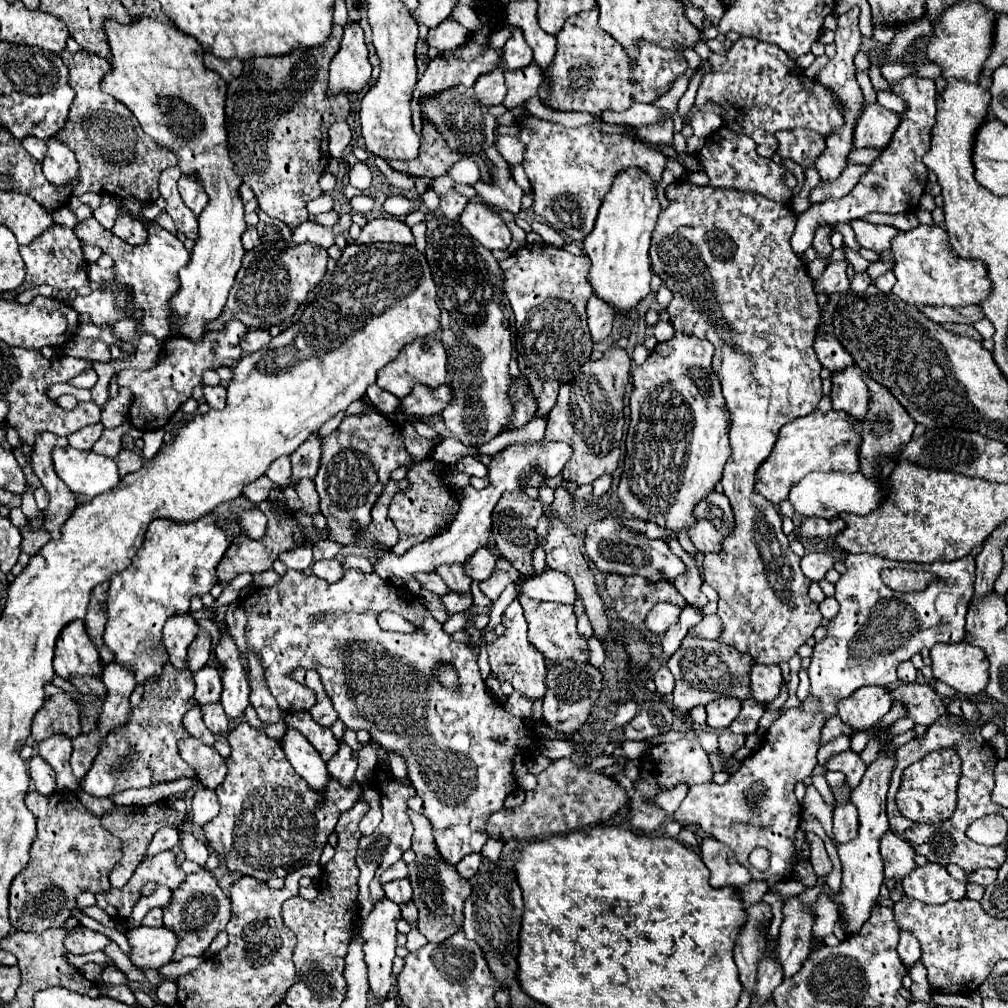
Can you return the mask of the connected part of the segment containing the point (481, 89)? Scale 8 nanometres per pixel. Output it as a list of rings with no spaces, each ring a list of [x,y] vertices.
[[[499,66],[497,70],[479,76],[479,80],[475,82],[475,86],[473,86],[475,94],[477,94],[479,102],[483,102],[485,106],[503,102],[505,92],[507,92],[505,80],[503,80],[503,72],[505,72],[505,66]]]

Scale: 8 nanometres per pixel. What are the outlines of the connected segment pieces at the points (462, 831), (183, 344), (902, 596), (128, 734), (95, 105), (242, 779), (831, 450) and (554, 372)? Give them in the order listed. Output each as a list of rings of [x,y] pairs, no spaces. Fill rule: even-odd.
[[[353,568],[347,570],[335,584],[329,584],[313,574],[289,570],[279,584],[271,588],[255,588],[241,600],[247,616],[247,644],[261,658],[267,686],[283,712],[309,710],[313,706],[315,700],[309,700],[309,690],[295,682],[291,672],[295,668],[315,670],[347,728],[355,732],[369,730],[371,738],[379,742],[381,748],[397,752],[407,760],[407,776],[417,794],[423,798],[423,814],[433,824],[437,848],[447,862],[457,864],[463,856],[481,852],[481,846],[487,840],[485,826],[489,816],[503,810],[505,798],[517,790],[513,760],[519,752],[529,752],[533,746],[531,738],[535,742],[535,734],[531,726],[525,724],[527,720],[511,716],[505,706],[487,692],[477,666],[475,650],[445,634],[427,606],[417,596],[401,590],[405,588]],[[381,610],[403,614],[403,618],[415,626],[415,632],[393,634],[381,630],[377,624],[377,614]],[[439,660],[451,662],[457,668],[461,680],[459,690],[451,692],[433,680],[431,668]],[[501,734],[507,744],[495,742]]]
[[[231,320],[227,322],[225,330],[209,332],[199,344],[193,344],[187,338],[167,338],[167,344],[163,346],[159,362],[153,370],[121,370],[117,374],[117,384],[133,392],[129,422],[143,432],[163,428],[171,420],[171,416],[181,408],[181,404],[185,404],[191,398],[193,388],[201,384],[203,370],[217,370],[221,366],[235,368],[241,354],[239,342],[247,332],[247,326],[243,326],[239,320]]]
[[[847,554],[845,564],[847,564],[847,572],[845,572],[845,574],[839,578],[839,582],[835,584],[835,588],[837,588],[837,592],[835,592],[835,600],[839,602],[841,608],[839,608],[837,616],[835,616],[835,618],[829,622],[829,626],[827,626],[827,638],[825,638],[823,642],[815,644],[815,648],[813,648],[811,664],[809,664],[809,670],[807,670],[807,672],[809,672],[809,678],[811,678],[811,694],[809,694],[809,698],[803,702],[803,708],[791,708],[791,710],[787,710],[783,716],[779,716],[779,718],[771,724],[771,728],[767,730],[761,748],[759,748],[753,756],[749,756],[749,758],[743,762],[743,766],[741,766],[741,768],[739,768],[739,770],[727,780],[727,784],[723,784],[723,786],[719,786],[719,784],[699,784],[699,786],[691,786],[689,792],[687,792],[687,796],[685,796],[685,800],[681,802],[679,810],[673,814],[673,818],[675,818],[677,822],[681,822],[683,826],[697,824],[705,834],[711,834],[711,836],[717,838],[719,842],[727,844],[727,846],[735,852],[735,860],[739,860],[739,864],[747,866],[747,870],[749,870],[751,876],[755,876],[755,878],[765,878],[765,874],[761,874],[761,872],[757,872],[753,866],[749,866],[749,860],[747,860],[749,854],[751,854],[751,850],[757,848],[757,846],[763,846],[763,848],[769,850],[769,860],[771,860],[771,866],[769,866],[769,870],[767,870],[769,876],[785,876],[785,874],[791,874],[791,872],[795,870],[795,864],[797,864],[797,860],[795,860],[795,834],[797,834],[797,828],[799,828],[801,804],[799,804],[799,800],[795,798],[795,792],[793,792],[793,790],[795,790],[795,784],[797,784],[797,782],[803,782],[803,780],[811,774],[811,770],[815,768],[815,764],[817,764],[817,750],[819,750],[821,726],[823,726],[825,718],[837,714],[837,708],[835,708],[837,700],[851,696],[857,688],[867,686],[867,684],[875,684],[875,682],[877,682],[877,686],[891,686],[891,684],[895,684],[895,682],[899,680],[897,674],[895,674],[895,668],[897,668],[903,660],[909,660],[913,654],[921,652],[921,648],[931,648],[931,646],[937,644],[937,642],[961,642],[963,636],[965,636],[965,616],[967,616],[967,608],[969,608],[969,602],[971,602],[971,596],[973,596],[973,584],[975,584],[975,558],[973,558],[973,556],[965,556],[965,558],[961,558],[961,560],[953,560],[953,562],[909,564],[909,562],[893,562],[893,560],[885,560],[885,558],[881,558],[881,556],[873,556],[873,554]],[[885,568],[923,570],[923,572],[931,572],[931,574],[933,574],[933,580],[927,584],[925,590],[919,590],[919,592],[895,592],[895,590],[891,590],[889,586],[885,586],[883,580],[881,580],[881,570],[885,570]]]
[[[167,662],[159,680],[145,686],[143,700],[137,708],[133,708],[127,724],[113,728],[101,740],[99,754],[85,776],[83,790],[93,796],[113,796],[129,788],[145,788],[193,776],[193,768],[179,756],[177,746],[179,740],[189,738],[189,732],[183,726],[183,716],[195,704],[193,692],[193,674],[189,670],[177,670]]]
[[[63,50],[61,60],[69,68],[69,84],[75,90],[67,124],[57,134],[57,138],[75,152],[79,162],[79,180],[71,184],[73,196],[83,196],[85,192],[109,192],[117,198],[135,196],[145,204],[155,202],[159,198],[159,174],[177,164],[175,154],[157,146],[141,130],[137,118],[125,108],[125,104],[101,92],[99,82],[111,68],[105,58],[87,50],[79,50],[75,54]]]
[[[241,722],[235,726],[229,736],[231,754],[225,758],[227,764],[227,776],[217,786],[217,796],[221,810],[219,814],[203,826],[207,844],[211,850],[219,854],[223,864],[229,872],[239,872],[247,876],[255,876],[257,880],[271,880],[271,878],[285,878],[289,872],[307,866],[317,864],[323,848],[327,846],[329,836],[333,834],[333,828],[341,816],[341,812],[355,806],[355,800],[361,794],[361,784],[355,780],[351,788],[343,788],[343,784],[335,784],[335,780],[327,782],[327,788],[323,792],[315,792],[289,764],[289,760],[283,754],[283,748],[275,738],[269,738],[265,732],[253,728],[247,722]]]
[[[811,412],[803,418],[795,418],[783,432],[771,452],[771,456],[761,464],[757,472],[755,492],[765,496],[771,504],[779,504],[787,498],[791,486],[795,486],[809,472],[857,472],[859,470],[859,432],[861,426],[855,426],[853,420],[843,412]]]
[[[541,242],[541,244],[525,244],[517,252],[513,252],[507,260],[501,260],[499,266],[505,276],[505,294],[515,314],[515,328],[517,328],[515,348],[519,352],[517,362],[521,374],[527,376],[529,386],[533,388],[535,398],[539,402],[537,416],[547,416],[555,406],[561,384],[573,380],[579,374],[579,368],[585,362],[589,362],[593,352],[593,340],[587,330],[587,314],[585,314],[587,300],[591,298],[591,284],[587,284],[587,270],[591,270],[591,264],[587,256],[573,256],[563,248],[555,248]]]

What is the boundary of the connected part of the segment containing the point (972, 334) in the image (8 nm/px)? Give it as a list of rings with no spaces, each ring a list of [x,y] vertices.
[[[947,322],[947,324],[943,324],[949,332],[953,332],[953,334],[959,334],[959,336],[969,336],[969,338],[973,338],[973,340],[983,340],[983,336],[973,328],[973,326],[967,326],[967,324],[951,324],[951,322]]]

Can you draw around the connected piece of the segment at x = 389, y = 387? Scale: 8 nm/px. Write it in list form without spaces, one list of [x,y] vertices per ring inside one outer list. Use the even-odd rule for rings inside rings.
[[[435,336],[417,338],[415,342],[407,344],[399,352],[399,356],[393,362],[389,362],[383,370],[379,370],[379,374],[377,374],[377,386],[395,394],[397,398],[405,398],[415,384],[425,384],[425,386],[437,388],[445,382],[447,382],[447,354],[445,354],[441,340]]]

